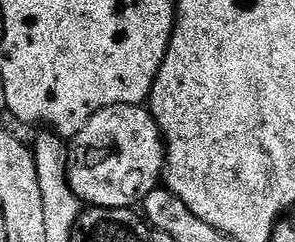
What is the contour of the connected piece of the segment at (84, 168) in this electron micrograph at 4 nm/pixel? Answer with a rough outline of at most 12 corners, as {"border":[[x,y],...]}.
{"border":[[111,106],[71,139],[81,203],[126,210],[161,185],[151,109]]}

